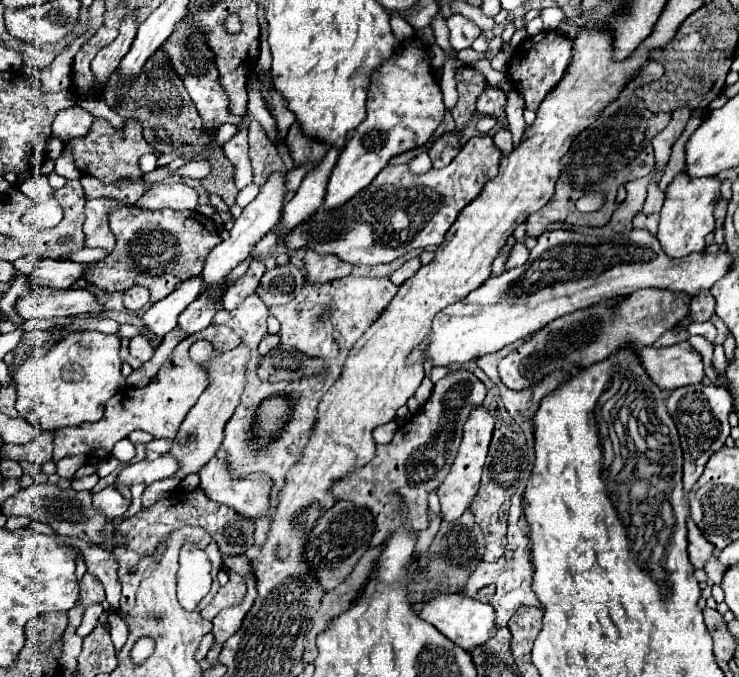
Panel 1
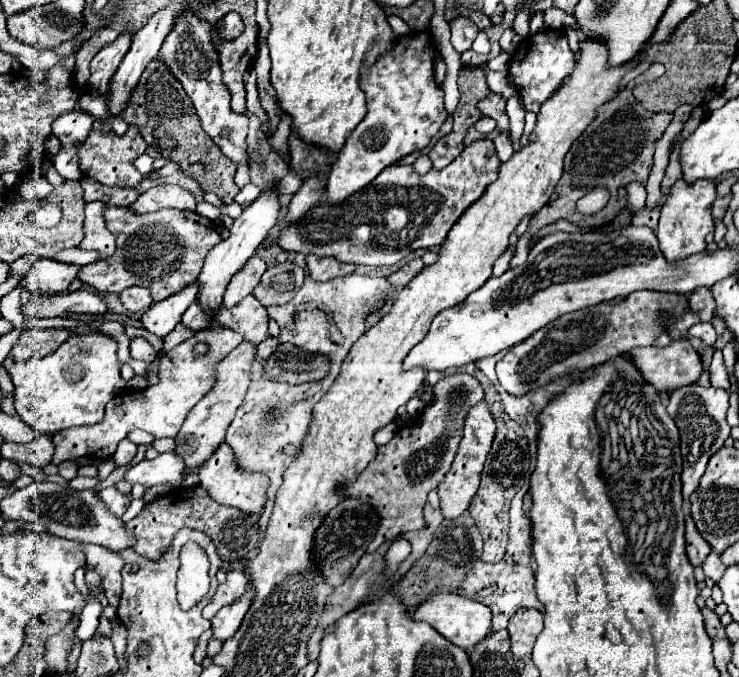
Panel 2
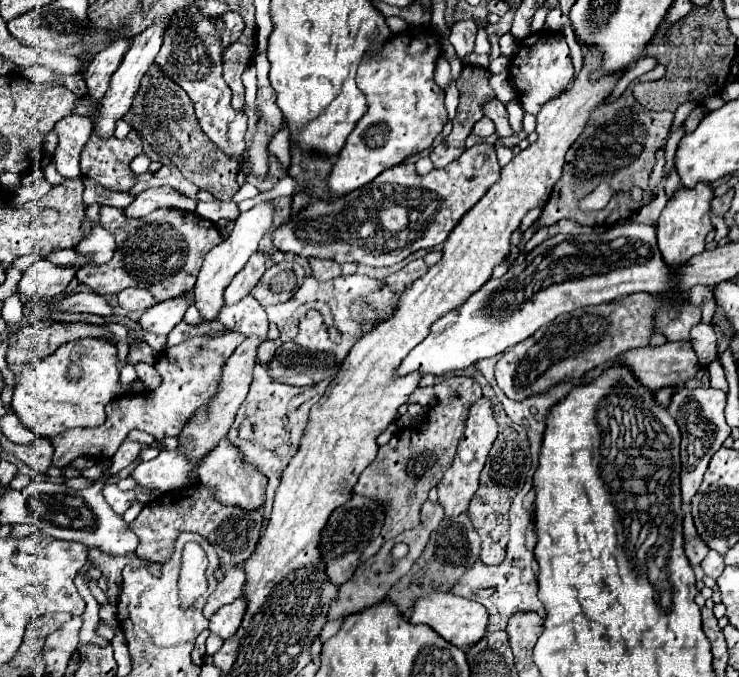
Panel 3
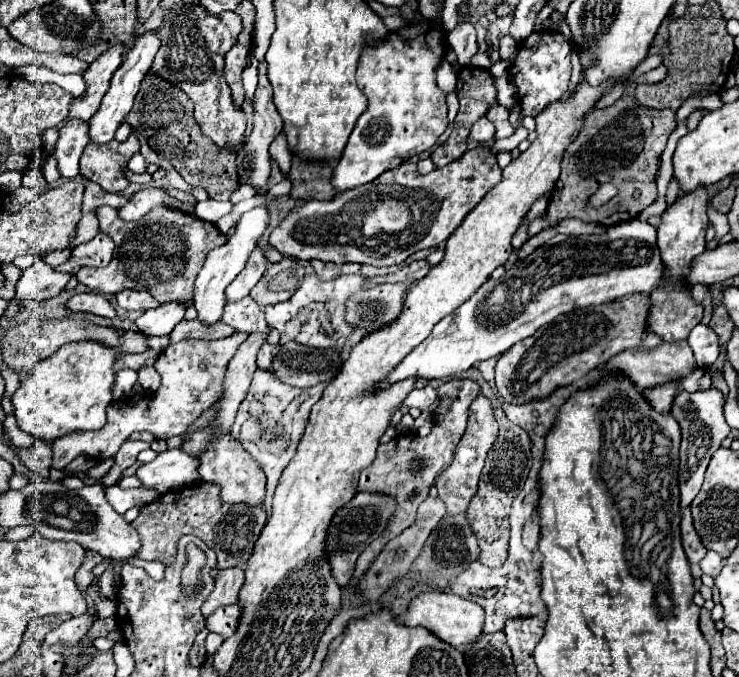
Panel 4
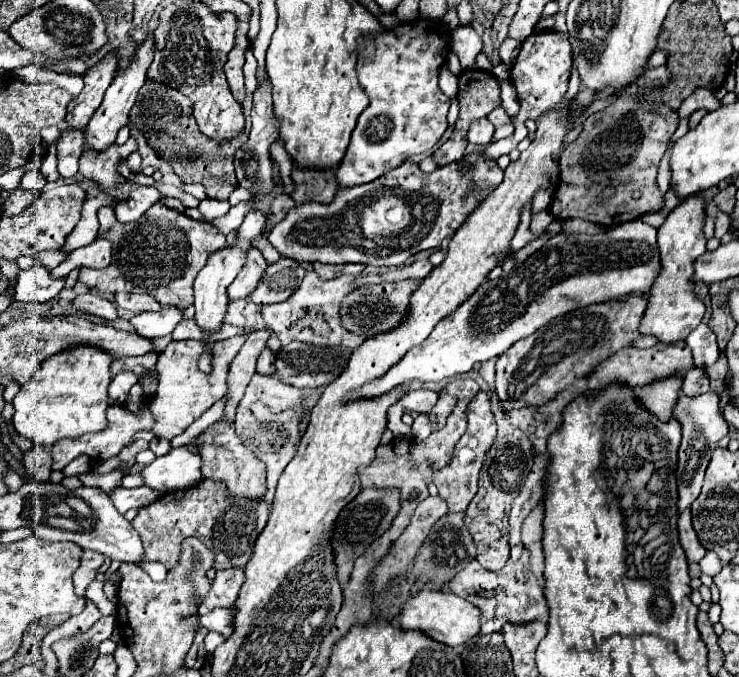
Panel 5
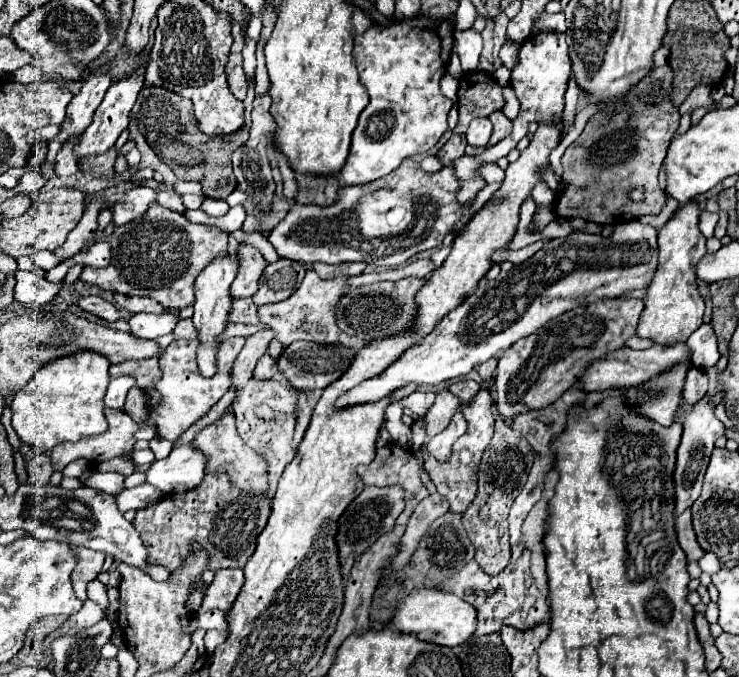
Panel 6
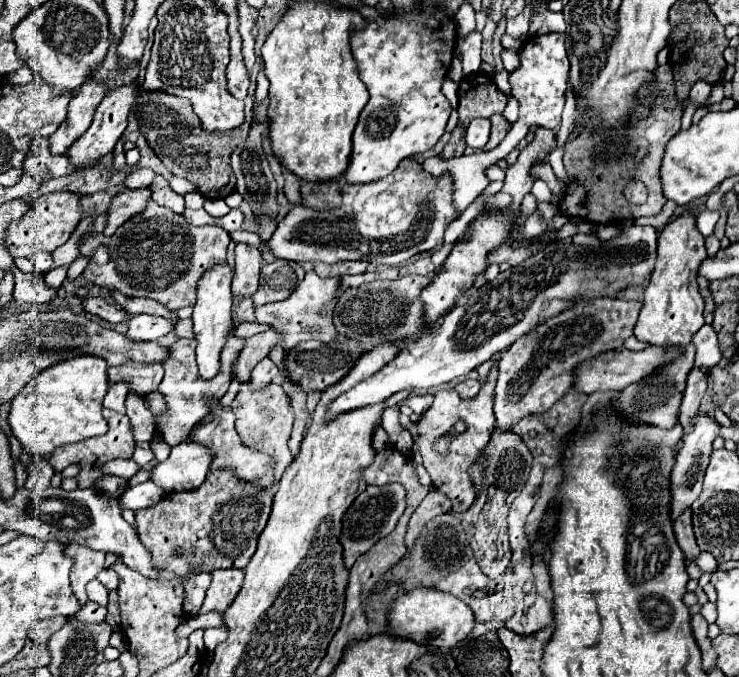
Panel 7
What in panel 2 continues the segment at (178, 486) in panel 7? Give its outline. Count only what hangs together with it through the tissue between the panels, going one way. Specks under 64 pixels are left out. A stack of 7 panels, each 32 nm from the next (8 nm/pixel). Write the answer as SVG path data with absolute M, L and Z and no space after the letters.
M164 452L154 460L142 460L130 466L124 474L124 480L130 484L142 484L144 488L166 482L174 488L180 488L184 480L184 462L174 452Z

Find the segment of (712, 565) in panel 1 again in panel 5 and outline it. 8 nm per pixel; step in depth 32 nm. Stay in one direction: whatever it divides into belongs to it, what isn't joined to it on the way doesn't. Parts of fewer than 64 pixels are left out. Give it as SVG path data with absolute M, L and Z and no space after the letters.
M708 552L708 554L700 560L700 568L702 568L702 572L704 572L704 574L714 576L716 572L720 572L720 570L722 570L722 560L718 558L718 554Z

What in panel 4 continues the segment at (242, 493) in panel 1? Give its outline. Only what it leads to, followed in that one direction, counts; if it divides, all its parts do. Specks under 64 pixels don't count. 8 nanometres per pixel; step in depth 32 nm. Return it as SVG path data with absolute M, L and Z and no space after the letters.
M220 436L206 452L202 452L200 458L200 478L204 482L220 486L220 498L226 504L248 504L248 506L260 506L264 502L264 484L266 476L262 468L248 458L248 454L242 450L242 446L230 436Z

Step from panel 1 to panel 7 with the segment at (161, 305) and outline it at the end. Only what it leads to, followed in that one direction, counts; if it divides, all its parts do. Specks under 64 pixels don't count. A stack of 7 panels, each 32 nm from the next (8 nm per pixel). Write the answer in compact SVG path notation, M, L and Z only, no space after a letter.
M138 314L130 318L130 330L126 332L132 340L158 340L160 336L174 330L174 322L168 318L156 318L148 314Z

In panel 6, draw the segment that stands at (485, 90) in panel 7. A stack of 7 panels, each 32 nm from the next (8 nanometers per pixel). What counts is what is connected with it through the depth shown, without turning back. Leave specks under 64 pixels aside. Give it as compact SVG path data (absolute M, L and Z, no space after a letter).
M470 72L470 74L464 74L460 78L460 88L458 88L458 110L460 110L460 118L458 118L458 124L454 128L454 134L452 140L448 140L448 144L438 150L436 158L442 162L442 164L450 164L452 160L460 158L460 156L448 156L448 146L452 146L454 142L460 142L464 144L464 134L470 120L472 118L480 118L480 116L490 116L492 112L496 110L502 110L504 106L504 98L502 98L502 88L496 84L496 80L485 72Z

